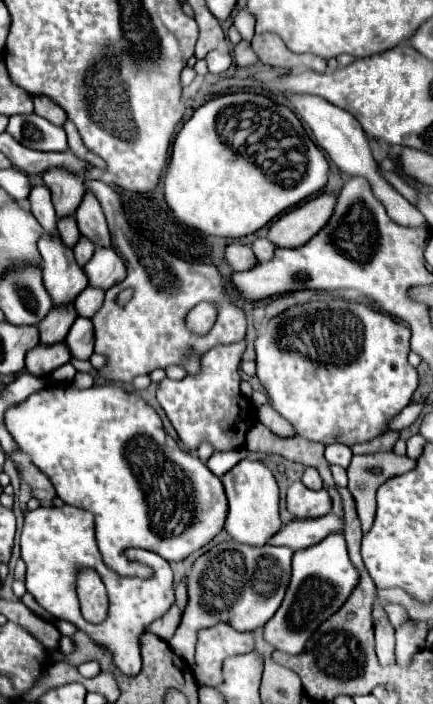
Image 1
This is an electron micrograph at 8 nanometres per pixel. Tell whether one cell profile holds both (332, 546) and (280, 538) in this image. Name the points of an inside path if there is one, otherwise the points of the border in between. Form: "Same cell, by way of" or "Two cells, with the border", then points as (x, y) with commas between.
Two cells, with the border (293, 553), (306, 550), (306, 548), (314, 547), (316, 544), (322, 543), (322, 540), (325, 540), (328, 536), (343, 533)

